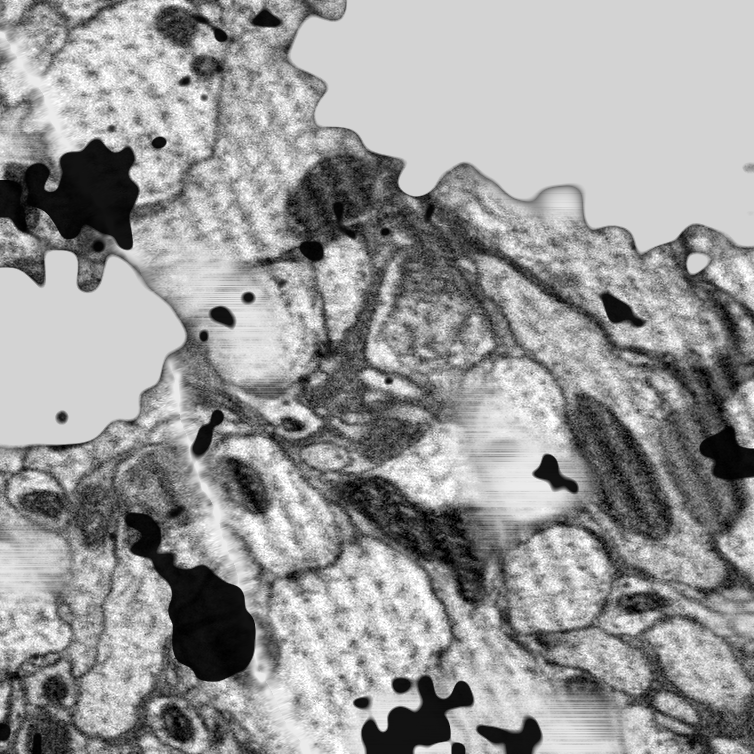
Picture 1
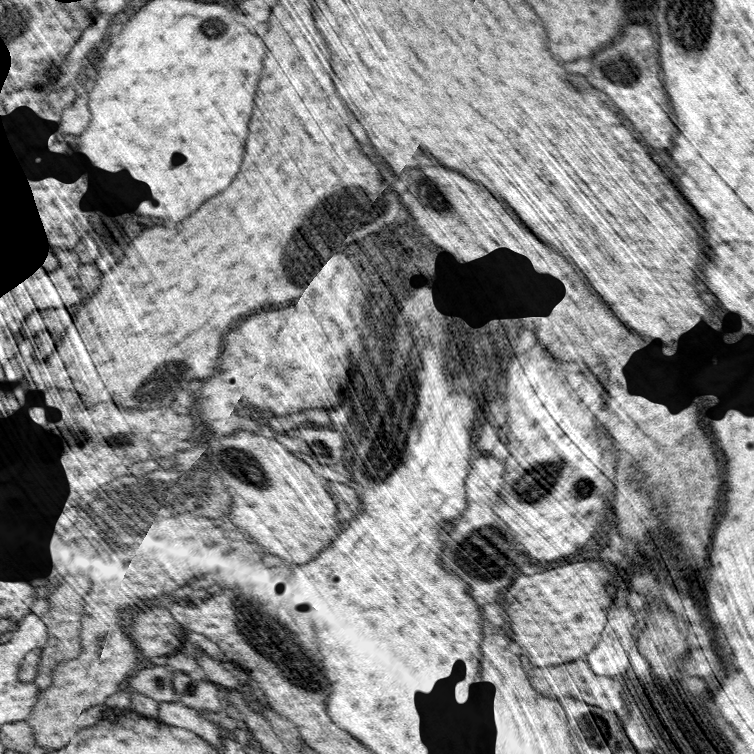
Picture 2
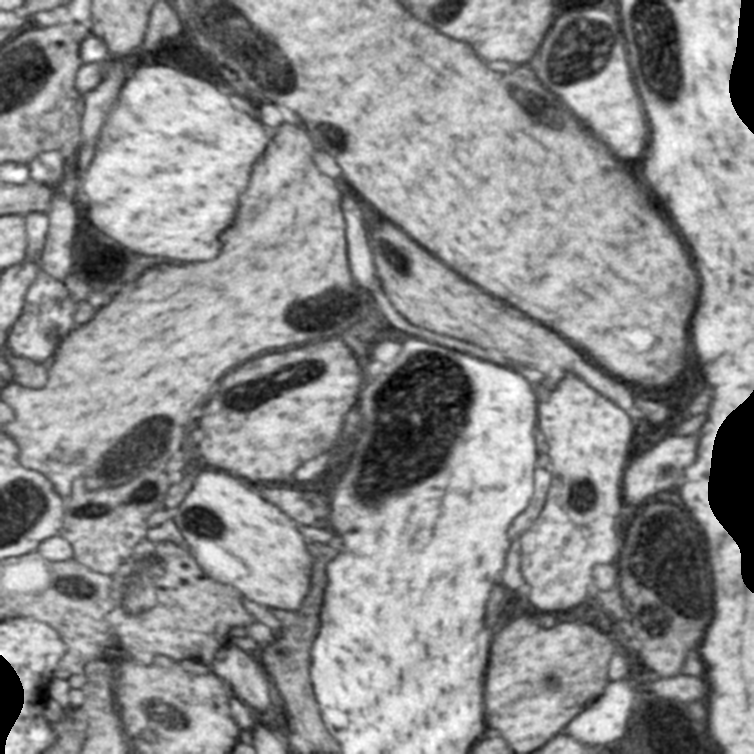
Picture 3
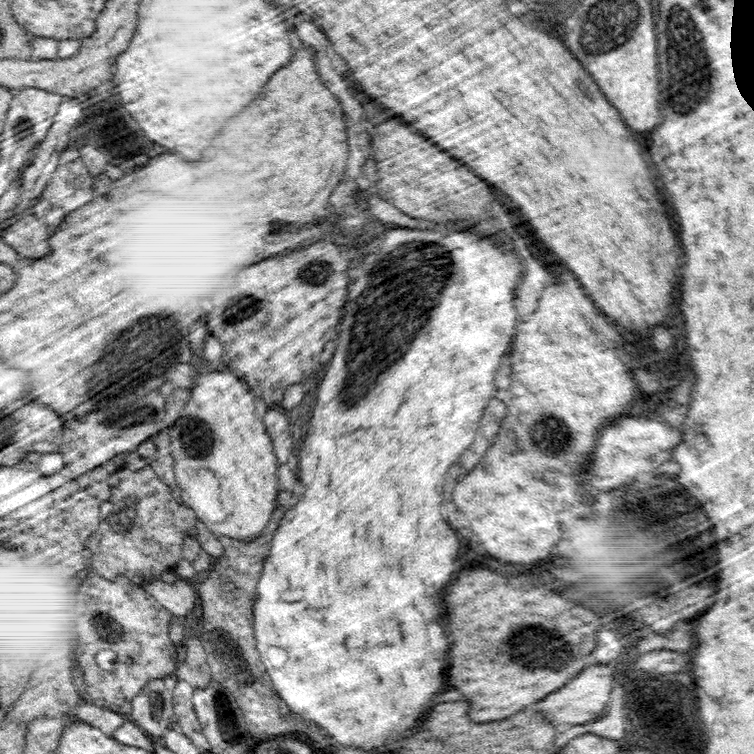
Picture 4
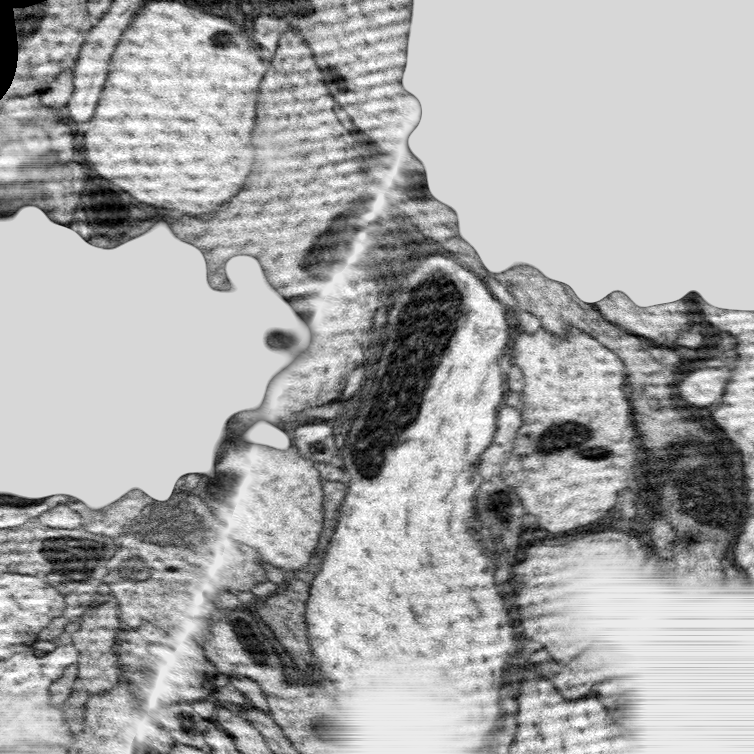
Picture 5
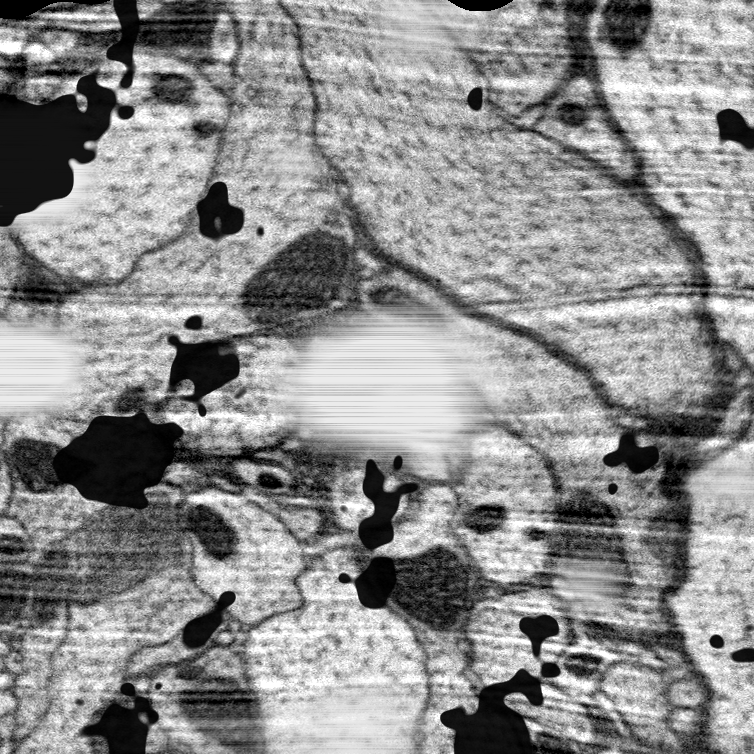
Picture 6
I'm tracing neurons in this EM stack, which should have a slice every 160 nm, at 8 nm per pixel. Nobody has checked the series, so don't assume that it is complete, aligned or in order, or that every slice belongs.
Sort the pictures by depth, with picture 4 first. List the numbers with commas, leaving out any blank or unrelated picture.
4, 3, 5, 2, 6, 1

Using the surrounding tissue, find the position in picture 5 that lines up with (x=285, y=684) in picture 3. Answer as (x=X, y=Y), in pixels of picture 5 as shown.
(x=282, y=637)

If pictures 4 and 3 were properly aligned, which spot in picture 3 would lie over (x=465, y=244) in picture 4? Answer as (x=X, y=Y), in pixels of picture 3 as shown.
(x=477, y=350)

